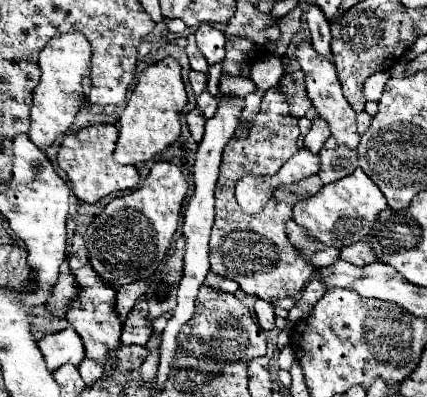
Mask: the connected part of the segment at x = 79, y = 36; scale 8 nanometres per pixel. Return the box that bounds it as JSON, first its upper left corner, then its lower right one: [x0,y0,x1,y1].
[29,33,91,151]

